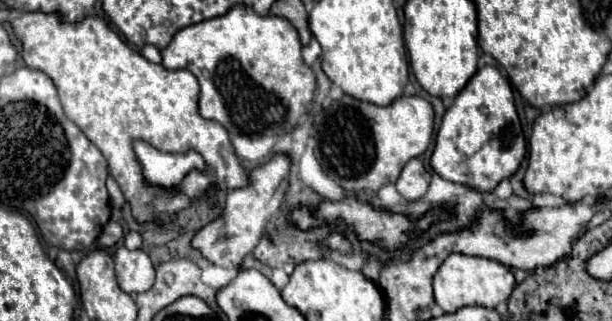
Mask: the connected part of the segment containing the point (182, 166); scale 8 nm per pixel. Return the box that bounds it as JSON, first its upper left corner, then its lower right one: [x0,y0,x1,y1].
[132,139,206,191]

